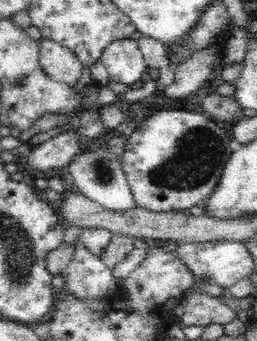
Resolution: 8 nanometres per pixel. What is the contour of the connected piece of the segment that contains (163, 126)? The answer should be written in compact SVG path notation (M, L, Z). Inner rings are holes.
M181 109L151 113L149 117L140 119L135 131L127 138L121 161L122 170L126 173L126 180L137 205L155 213L180 212L206 201L215 189L235 148L227 127L203 113Z

